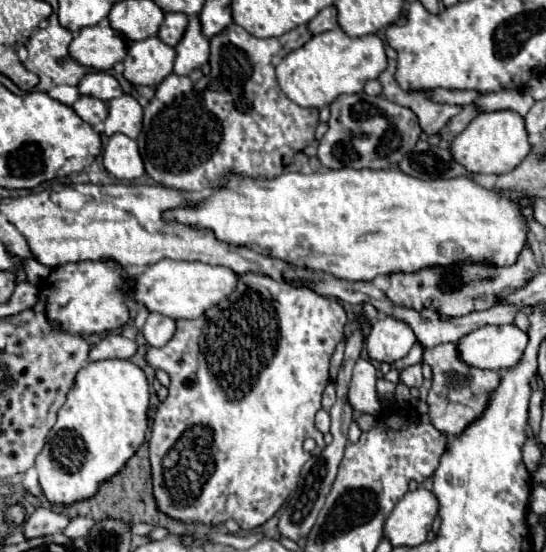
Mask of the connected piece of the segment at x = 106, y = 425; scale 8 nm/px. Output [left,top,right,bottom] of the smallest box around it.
[35,359,149,505]

